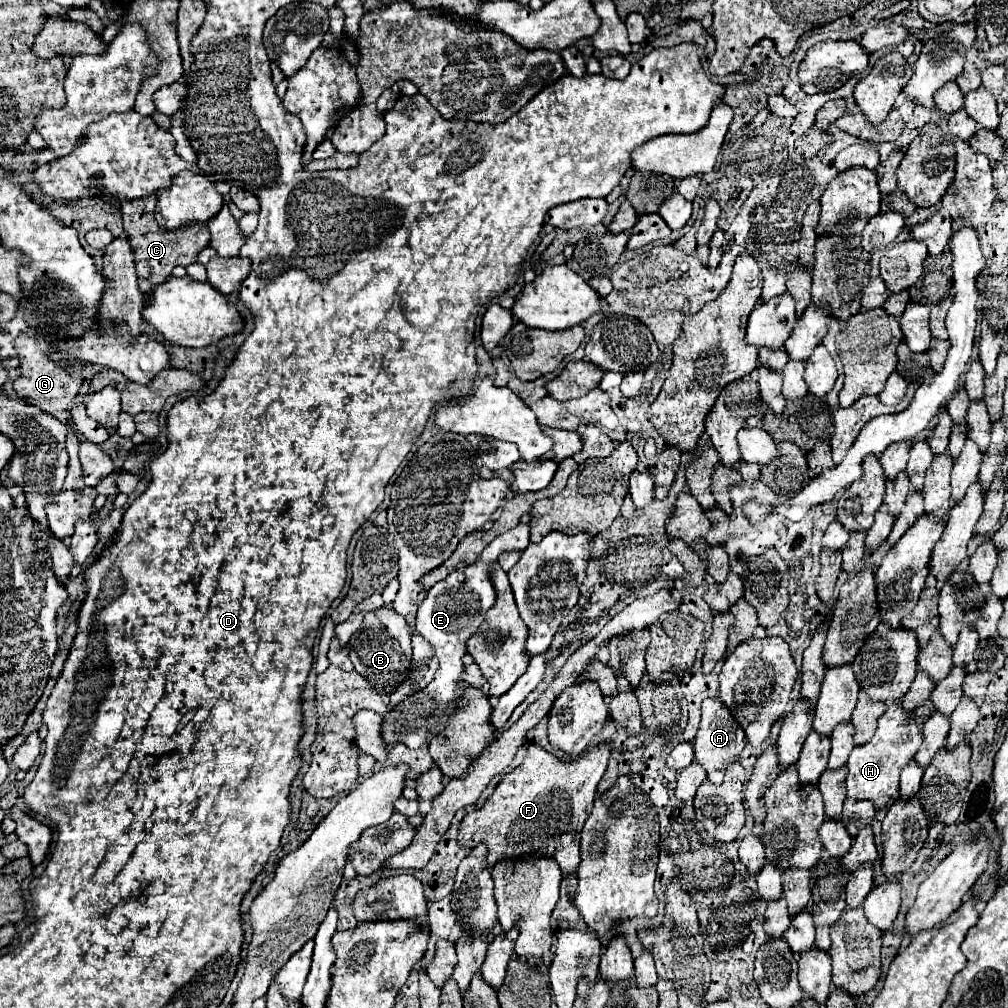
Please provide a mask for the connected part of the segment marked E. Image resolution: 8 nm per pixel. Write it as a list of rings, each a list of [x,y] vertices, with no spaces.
[[[519,523],[517,527],[501,533],[495,537],[483,553],[477,557],[475,563],[467,565],[465,569],[455,569],[451,571],[443,581],[435,583],[427,597],[423,599],[419,611],[417,611],[417,621],[415,621],[415,631],[421,633],[433,647],[437,659],[439,659],[439,671],[435,679],[421,691],[409,695],[405,701],[399,705],[391,707],[389,713],[383,717],[383,727],[381,727],[381,739],[387,747],[395,743],[403,743],[409,749],[417,749],[431,741],[445,725],[447,725],[447,713],[445,707],[455,701],[455,697],[461,695],[461,675],[463,675],[463,655],[467,653],[467,639],[479,629],[481,621],[485,619],[487,609],[493,607],[497,593],[491,581],[489,571],[497,563],[499,555],[525,549],[529,545],[529,525]]]

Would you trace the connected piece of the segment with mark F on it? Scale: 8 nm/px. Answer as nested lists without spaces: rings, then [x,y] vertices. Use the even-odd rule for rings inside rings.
[[[605,743],[599,747],[591,747],[579,759],[559,761],[557,757],[547,753],[543,747],[531,745],[527,749],[527,757],[523,759],[523,763],[519,767],[515,767],[513,771],[509,771],[507,775],[503,775],[501,783],[497,785],[493,795],[485,801],[485,805],[463,817],[463,821],[459,825],[459,833],[457,833],[459,845],[473,849],[477,843],[485,843],[489,849],[489,853],[487,853],[489,869],[497,861],[509,859],[509,857],[513,857],[513,859],[551,857],[559,863],[563,875],[575,873],[577,865],[579,865],[579,833],[581,833],[581,827],[593,809],[597,783],[601,781],[605,769],[607,769],[609,751],[611,751],[611,745]]]

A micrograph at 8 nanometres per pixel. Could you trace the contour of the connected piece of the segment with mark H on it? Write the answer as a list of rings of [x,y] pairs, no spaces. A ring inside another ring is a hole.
[[[899,703],[887,707],[885,715],[879,717],[879,727],[871,741],[861,747],[855,747],[847,761],[847,797],[853,799],[869,799],[877,809],[885,809],[899,791],[899,773],[909,761],[913,761],[915,753],[921,747],[919,727],[909,723],[909,715],[903,711]]]

